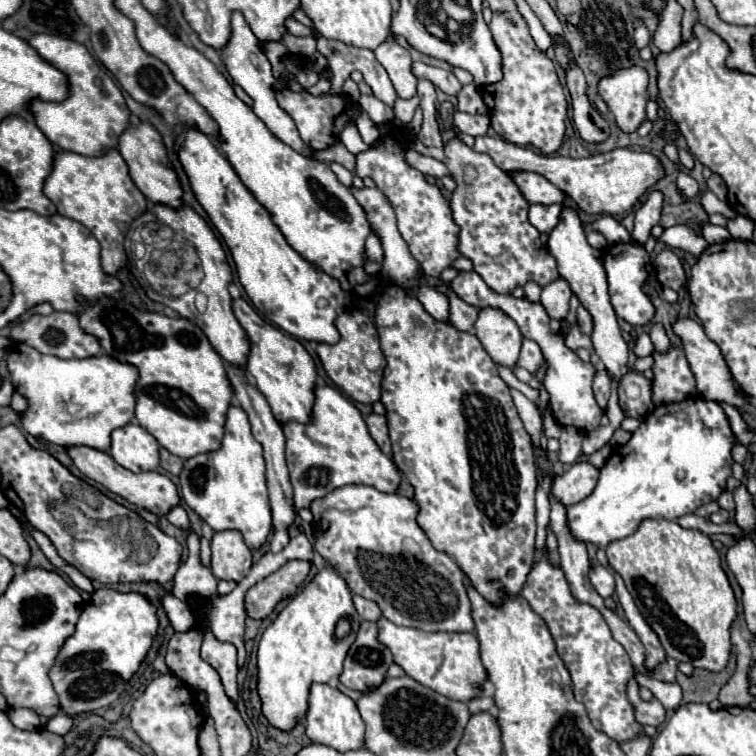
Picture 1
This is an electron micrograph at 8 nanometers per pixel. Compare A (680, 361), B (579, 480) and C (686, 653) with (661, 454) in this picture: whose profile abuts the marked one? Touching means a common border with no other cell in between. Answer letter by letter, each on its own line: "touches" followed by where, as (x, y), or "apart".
A: touches (676, 402)
B: touches (590, 494)
C: touches (638, 527)

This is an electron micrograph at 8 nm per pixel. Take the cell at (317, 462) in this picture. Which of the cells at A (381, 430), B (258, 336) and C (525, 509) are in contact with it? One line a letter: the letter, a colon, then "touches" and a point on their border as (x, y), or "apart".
A: touches (374, 439)
B: touches (311, 411)
C: touches (397, 467)

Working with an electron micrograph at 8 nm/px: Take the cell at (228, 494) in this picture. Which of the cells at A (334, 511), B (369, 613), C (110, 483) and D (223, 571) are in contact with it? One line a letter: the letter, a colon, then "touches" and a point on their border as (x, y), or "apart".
A: apart
B: apart
C: touches (179, 491)
D: touches (242, 537)

